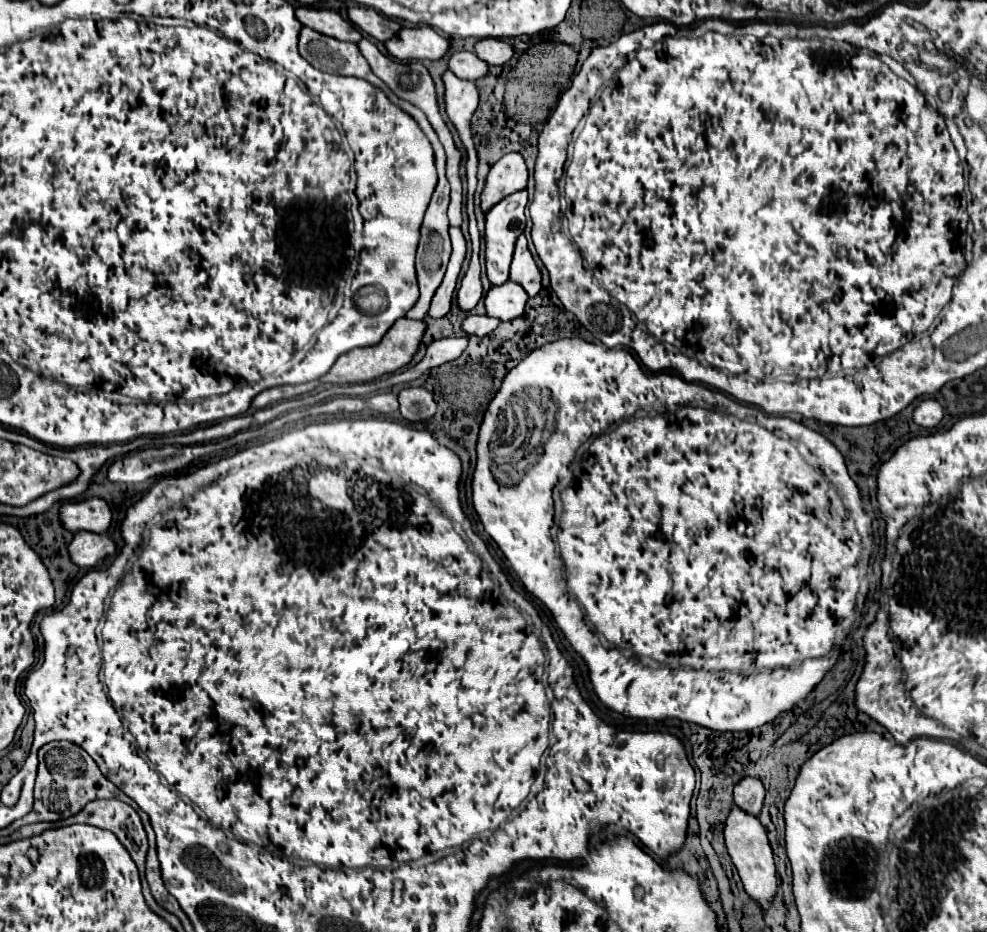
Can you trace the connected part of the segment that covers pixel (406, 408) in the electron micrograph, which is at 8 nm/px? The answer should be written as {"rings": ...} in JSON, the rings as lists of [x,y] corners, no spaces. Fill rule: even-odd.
{"rings":[[[406,387],[398,395],[400,413],[410,423],[428,421],[436,413],[436,403],[432,395],[422,387]]]}

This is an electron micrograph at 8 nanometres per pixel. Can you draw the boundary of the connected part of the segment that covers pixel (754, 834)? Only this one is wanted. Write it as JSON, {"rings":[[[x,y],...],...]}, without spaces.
{"rings":[[[732,807],[732,813],[726,819],[726,827],[724,827],[724,839],[726,839],[726,847],[728,853],[732,857],[732,863],[738,869],[738,875],[744,883],[746,893],[758,903],[758,905],[766,905],[772,903],[776,893],[778,893],[778,879],[776,879],[776,863],[774,863],[774,851],[772,845],[768,841],[768,835],[764,831],[764,827],[760,825],[758,819],[752,819],[750,815],[744,815],[744,811],[740,811],[738,807]]]}

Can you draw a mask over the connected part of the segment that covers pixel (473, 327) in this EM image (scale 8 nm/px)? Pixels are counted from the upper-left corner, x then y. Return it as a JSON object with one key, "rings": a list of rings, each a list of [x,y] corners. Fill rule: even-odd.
{"rings":[[[470,315],[462,321],[462,331],[468,335],[484,337],[484,335],[492,333],[498,325],[500,325],[500,319],[494,319],[488,315]]]}

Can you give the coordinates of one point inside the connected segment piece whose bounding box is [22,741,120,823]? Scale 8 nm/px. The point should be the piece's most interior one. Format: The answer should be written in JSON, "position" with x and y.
{"position":[67,779]}

